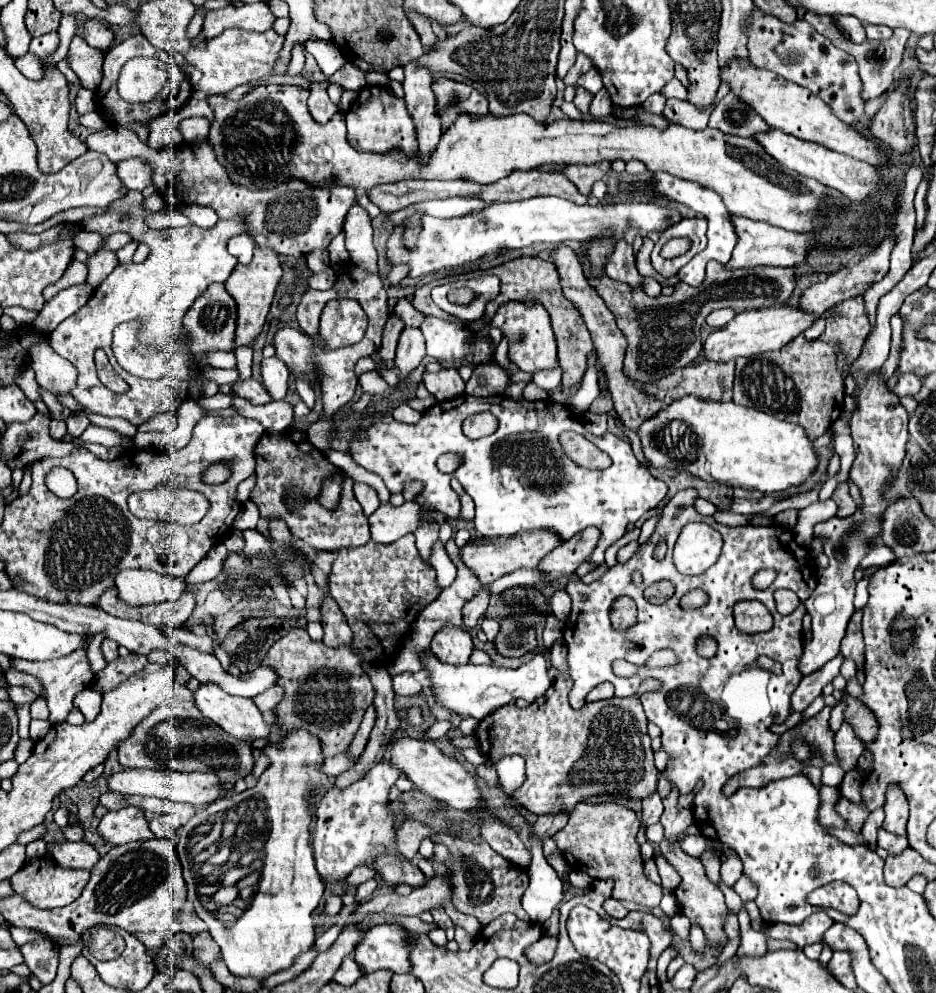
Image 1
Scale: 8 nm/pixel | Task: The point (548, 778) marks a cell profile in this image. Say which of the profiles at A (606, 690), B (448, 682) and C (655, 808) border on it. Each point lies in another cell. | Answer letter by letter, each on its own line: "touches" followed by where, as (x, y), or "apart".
A: touches (599, 700)
B: touches (497, 709)
C: touches (649, 794)

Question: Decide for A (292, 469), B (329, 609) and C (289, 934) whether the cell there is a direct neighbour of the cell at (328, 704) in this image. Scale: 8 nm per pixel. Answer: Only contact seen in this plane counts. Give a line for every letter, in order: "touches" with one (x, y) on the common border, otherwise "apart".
A: touches (354, 546)
B: touches (345, 621)
C: touches (311, 735)

